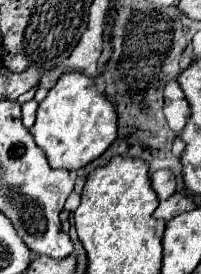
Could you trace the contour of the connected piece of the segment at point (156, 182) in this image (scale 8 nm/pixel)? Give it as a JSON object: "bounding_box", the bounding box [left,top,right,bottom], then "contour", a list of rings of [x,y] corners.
{"bounding_box":[151,170,175,200],"contour":[[[157,170],[151,174],[151,186],[159,200],[167,200],[175,192],[175,176],[171,170]]]}

